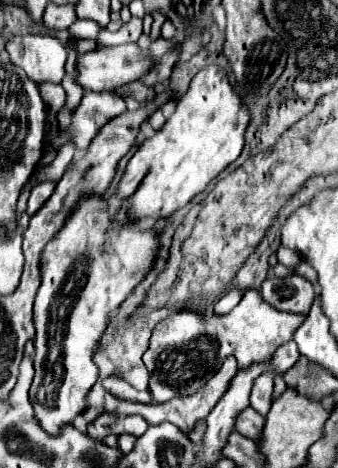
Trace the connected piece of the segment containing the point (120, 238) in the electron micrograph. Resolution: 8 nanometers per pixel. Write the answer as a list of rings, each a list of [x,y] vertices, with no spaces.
[[[90,197],[80,201],[62,231],[44,249],[40,261],[42,285],[34,303],[36,375],[30,387],[30,401],[48,433],[56,433],[60,425],[70,423],[86,407],[84,397],[98,379],[94,349],[106,331],[108,313],[150,271],[156,247],[152,221],[130,221],[116,231],[106,215],[106,201]]]

